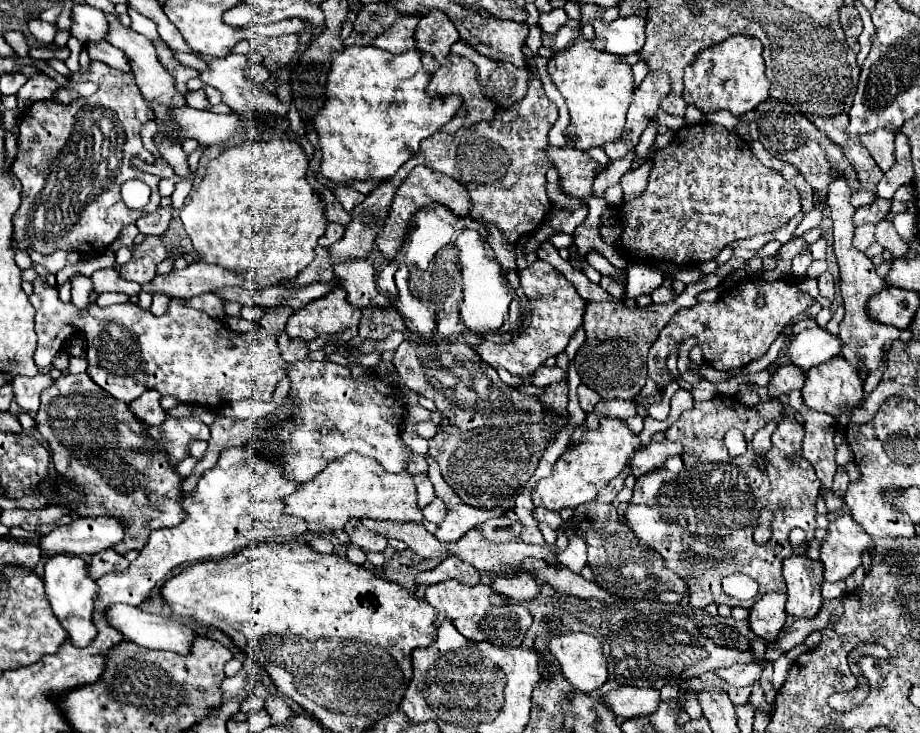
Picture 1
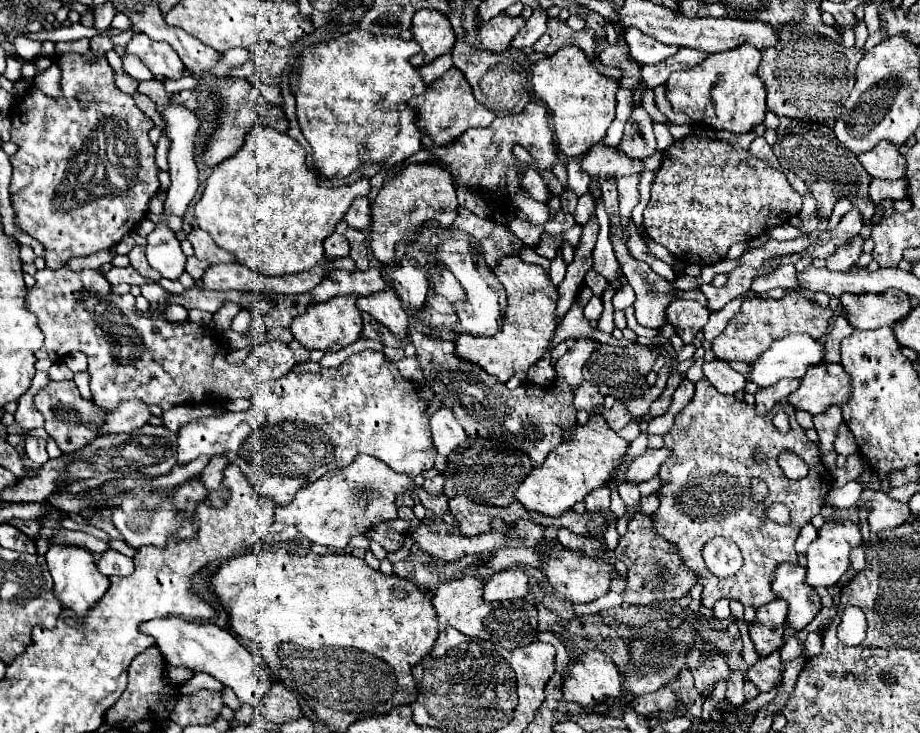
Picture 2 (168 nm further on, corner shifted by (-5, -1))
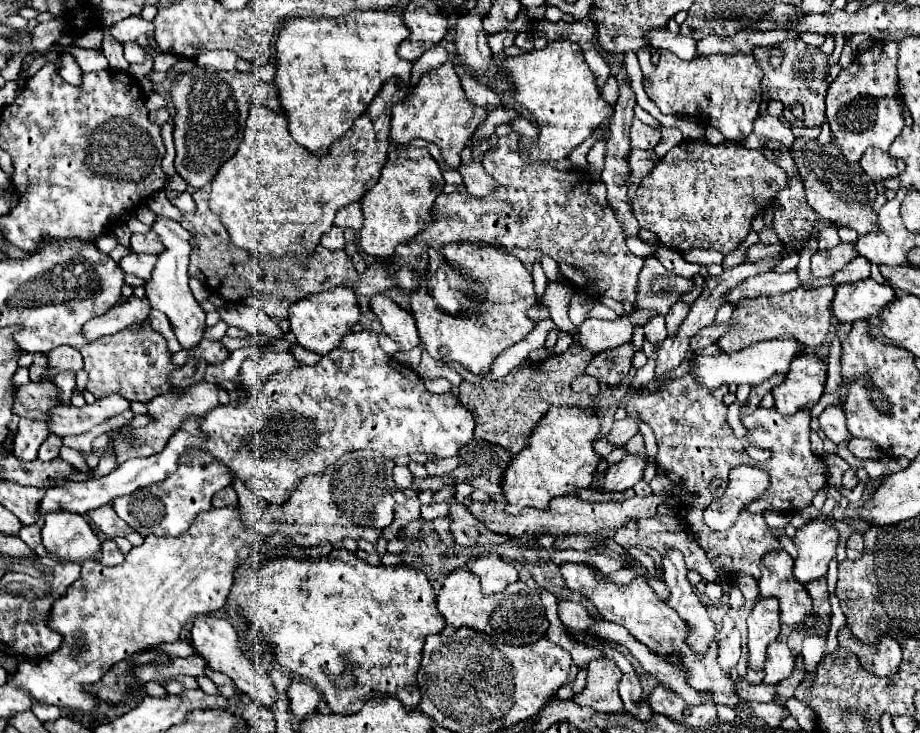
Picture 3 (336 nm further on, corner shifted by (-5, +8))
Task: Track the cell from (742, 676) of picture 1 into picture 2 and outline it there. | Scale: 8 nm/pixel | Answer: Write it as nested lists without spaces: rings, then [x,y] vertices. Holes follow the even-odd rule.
[[[774,650],[770,656],[760,658],[746,674],[746,678],[760,690],[770,692],[782,682],[782,660],[780,650]]]

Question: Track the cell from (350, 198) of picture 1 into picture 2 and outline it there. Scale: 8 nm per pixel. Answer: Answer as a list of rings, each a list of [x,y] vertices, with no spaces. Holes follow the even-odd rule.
[[[356,198],[350,206],[350,210],[346,212],[344,222],[356,230],[368,230],[368,226],[370,226],[370,200]]]

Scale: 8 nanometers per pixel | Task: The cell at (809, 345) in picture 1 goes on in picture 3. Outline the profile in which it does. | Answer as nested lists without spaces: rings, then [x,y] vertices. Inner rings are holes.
[[[774,339],[774,341],[758,341],[758,345],[750,345],[742,351],[736,353],[722,353],[718,357],[702,357],[698,355],[694,359],[694,369],[690,373],[694,373],[696,381],[708,389],[716,389],[720,385],[730,385],[730,383],[748,383],[748,385],[762,385],[766,379],[770,379],[770,375],[778,375],[778,373],[788,373],[790,363],[802,353],[804,345],[798,345],[798,341],[790,341],[790,339]]]

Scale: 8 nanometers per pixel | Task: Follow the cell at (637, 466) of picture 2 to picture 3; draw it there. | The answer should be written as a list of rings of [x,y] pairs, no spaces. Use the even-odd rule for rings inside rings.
[[[628,453],[620,463],[606,469],[606,479],[604,479],[602,487],[608,489],[608,491],[626,491],[626,489],[630,489],[634,483],[638,483],[642,479],[646,463],[648,461],[644,457]]]

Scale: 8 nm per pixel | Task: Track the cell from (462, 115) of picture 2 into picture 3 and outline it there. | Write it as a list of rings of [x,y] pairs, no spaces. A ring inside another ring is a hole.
[[[444,63],[442,67],[422,75],[420,83],[410,91],[410,95],[392,107],[390,139],[396,143],[410,143],[412,139],[432,141],[440,147],[446,167],[456,169],[460,165],[460,151],[466,147],[474,129],[486,117],[488,111],[470,103],[464,95],[452,63]]]

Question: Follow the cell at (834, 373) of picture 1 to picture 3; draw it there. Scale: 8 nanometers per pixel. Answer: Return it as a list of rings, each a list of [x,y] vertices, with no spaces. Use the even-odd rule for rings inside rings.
[[[802,353],[792,361],[786,381],[772,389],[776,401],[774,407],[782,415],[812,409],[822,397],[824,387],[826,387],[826,363],[818,355]]]

